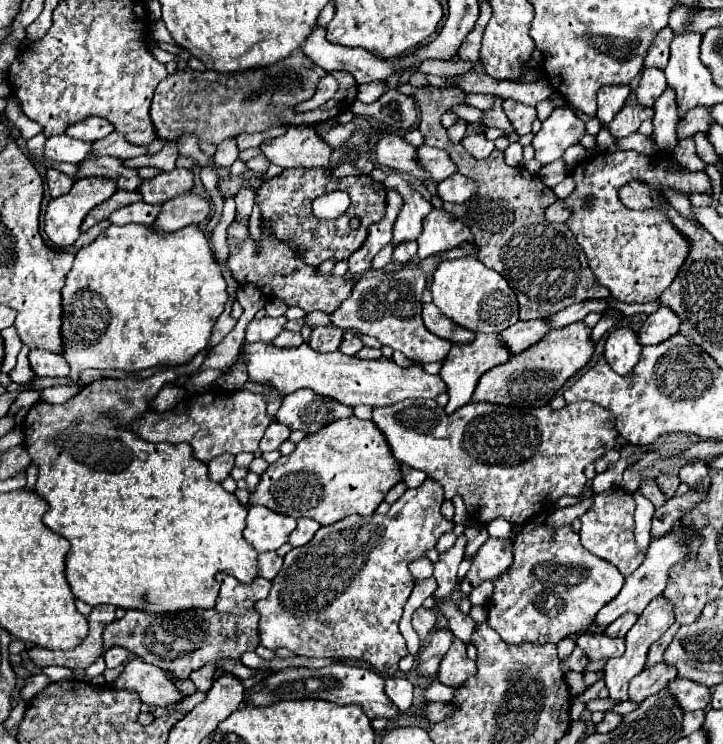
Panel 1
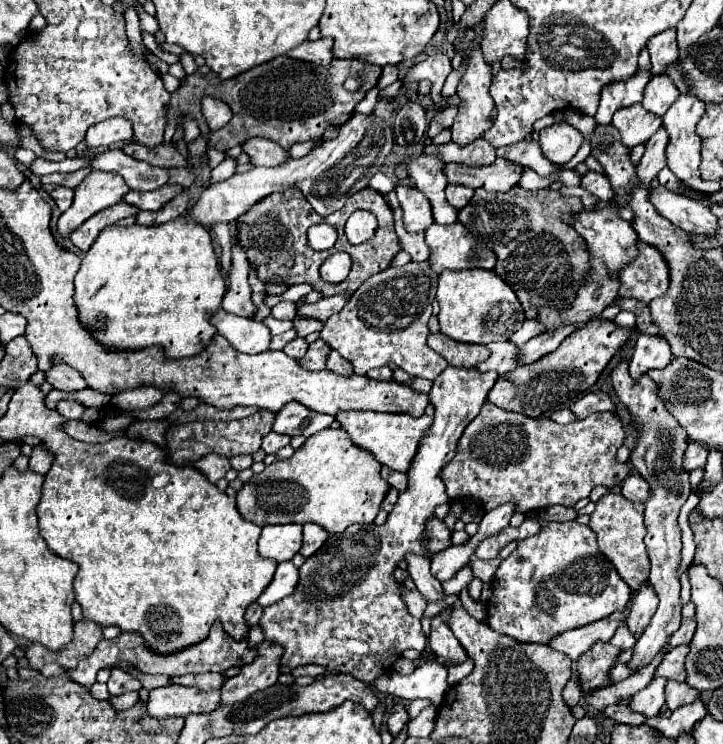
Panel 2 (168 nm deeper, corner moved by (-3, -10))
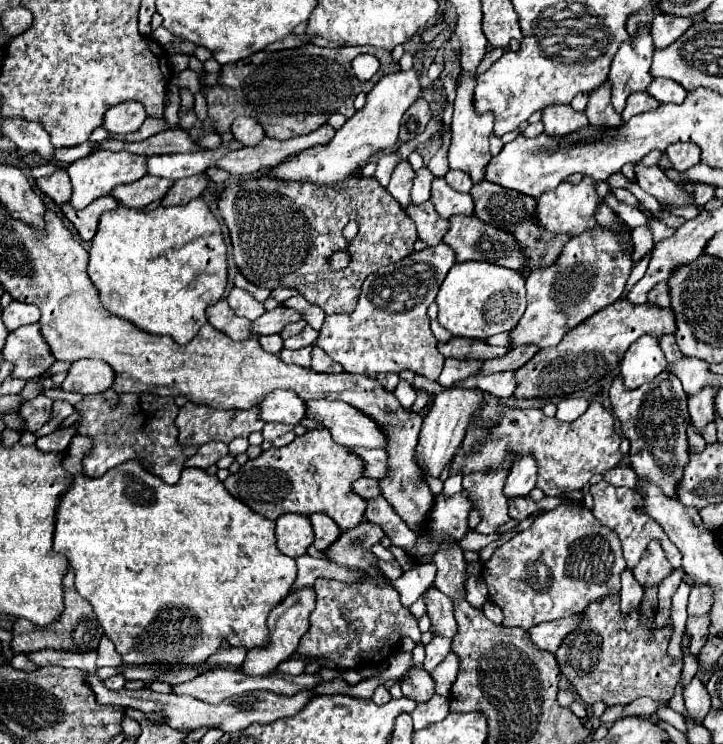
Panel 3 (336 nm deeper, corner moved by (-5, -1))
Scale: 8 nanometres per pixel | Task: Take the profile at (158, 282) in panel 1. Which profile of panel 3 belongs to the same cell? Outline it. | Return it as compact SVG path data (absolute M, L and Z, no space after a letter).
M199 197L187 205L157 207L153 211L137 211L117 207L103 213L99 229L89 251L89 269L93 285L99 289L101 303L107 311L135 323L153 335L169 335L177 343L191 341L207 323L205 309L219 301L227 287L227 245L217 217Z

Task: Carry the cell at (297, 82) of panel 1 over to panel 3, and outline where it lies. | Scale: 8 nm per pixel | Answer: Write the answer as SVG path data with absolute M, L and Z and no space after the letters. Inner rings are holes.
M301 45L285 51L259 51L247 59L241 59L231 65L223 65L221 83L215 87L205 87L203 93L209 103L209 119L215 131L229 131L231 121L239 115L255 117L267 137L273 139L291 139L297 135L307 135L317 127L325 125L333 113L343 113L351 117L355 113L353 101L359 93L369 93L373 85L387 73L399 71L399 63L393 61L391 51L375 49L375 47L317 47L317 45ZM359 53L379 53L379 71L369 81L359 81L353 75L351 61Z

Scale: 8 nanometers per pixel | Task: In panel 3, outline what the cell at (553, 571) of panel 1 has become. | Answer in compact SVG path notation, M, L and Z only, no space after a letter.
M559 505L553 511L539 515L527 531L497 547L491 559L483 563L481 579L489 589L489 599L499 605L505 615L503 625L521 627L527 631L543 621L555 621L581 613L589 603L603 599L605 595L619 593L619 575L625 567L627 563L623 559L623 551L619 545L619 537L615 537L615 531L601 525L587 507Z

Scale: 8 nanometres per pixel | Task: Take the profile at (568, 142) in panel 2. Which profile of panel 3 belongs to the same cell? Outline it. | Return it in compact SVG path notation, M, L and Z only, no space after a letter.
M549 105L543 109L543 123L547 135L567 135L587 125L587 115L575 111L571 105Z

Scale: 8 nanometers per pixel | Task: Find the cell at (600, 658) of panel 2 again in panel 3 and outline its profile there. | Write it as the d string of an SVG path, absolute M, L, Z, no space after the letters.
M617 593L615 597L605 597L603 601L587 605L579 629L563 639L555 659L571 689L585 705L595 705L597 701L603 701L607 707L629 705L639 697L667 699L673 697L683 669L683 659L673 659L667 653L671 635L671 621L665 627L655 629L655 619L639 621L639 607L629 615L623 615Z

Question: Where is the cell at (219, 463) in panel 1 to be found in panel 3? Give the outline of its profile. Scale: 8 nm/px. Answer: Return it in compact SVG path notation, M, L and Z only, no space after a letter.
M209 441L209 443L201 445L199 451L197 451L191 459L187 459L185 465L187 465L187 467L207 469L207 467L215 465L215 463L217 463L221 457L225 457L225 455L229 455L229 449L227 449L225 443L221 443L221 441Z

